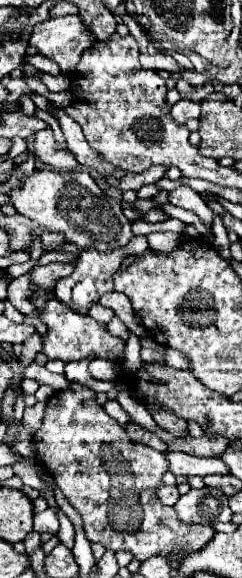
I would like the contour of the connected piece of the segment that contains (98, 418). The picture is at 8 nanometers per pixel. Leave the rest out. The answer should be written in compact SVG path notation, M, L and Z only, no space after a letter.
M72 382L70 392L56 392L46 404L42 428L32 436L32 444L34 444L36 460L42 464L44 472L54 478L64 498L82 516L84 534L90 542L98 542L104 548L110 548L114 552L128 550L138 560L144 562L146 558L158 554L180 558L188 552L200 550L214 536L210 526L184 524L176 518L174 508L160 504L156 496L156 488L162 484L164 472L168 472L166 454L148 448L146 444L132 442L128 434L120 430L120 424L116 424L116 420L112 420L100 408L100 404L94 402L92 390Z

